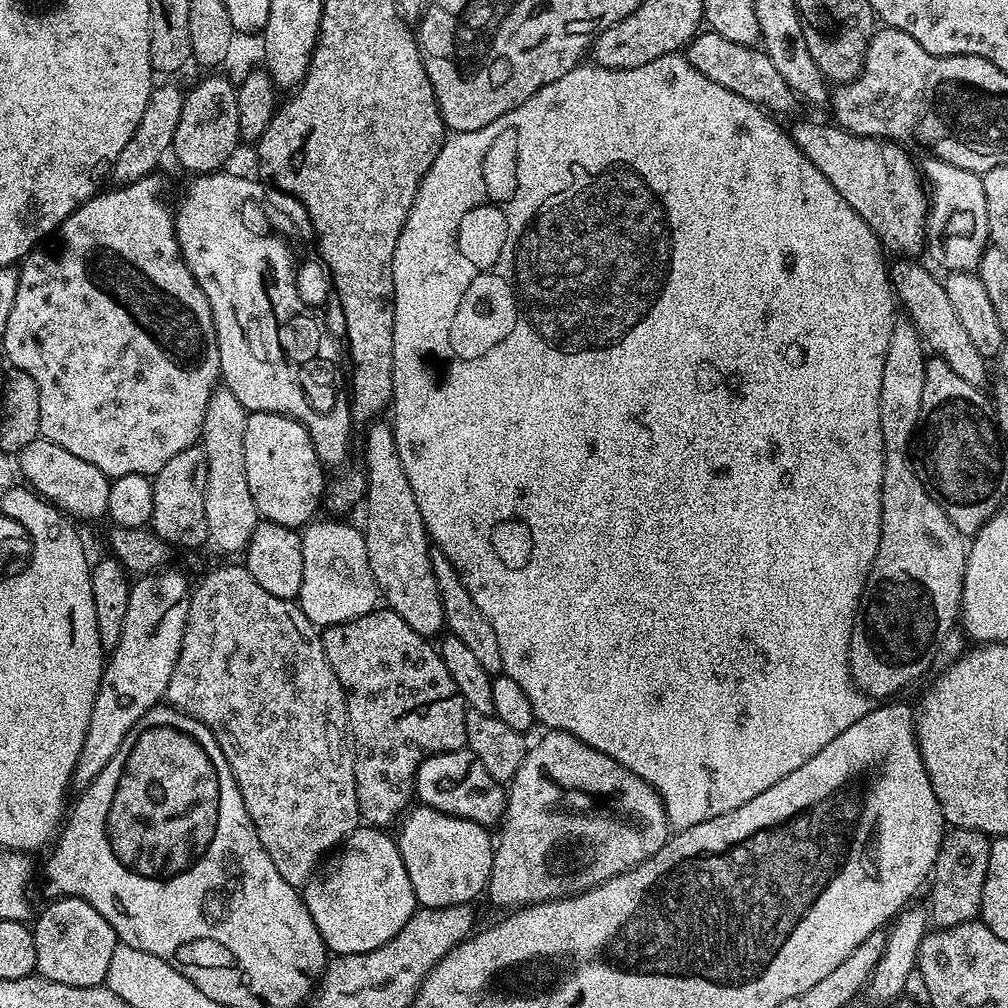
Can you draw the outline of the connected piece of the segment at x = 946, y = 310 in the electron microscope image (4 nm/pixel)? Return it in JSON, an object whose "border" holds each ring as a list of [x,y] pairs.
{"border":[[[908,258],[890,268],[890,279],[894,289],[895,299],[899,307],[908,311],[907,319],[916,327],[917,334],[929,353],[935,359],[946,362],[954,374],[962,374],[970,386],[983,389],[989,383],[988,364],[989,361],[982,354],[978,354],[978,349],[970,342],[970,337],[966,334],[966,329],[962,327],[958,314],[954,311],[954,306],[950,303],[950,298],[946,295],[943,283],[939,279],[935,280],[922,265],[910,262]]]}

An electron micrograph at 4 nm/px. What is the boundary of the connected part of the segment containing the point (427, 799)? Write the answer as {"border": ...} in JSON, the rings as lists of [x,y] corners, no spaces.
{"border":[[[466,746],[426,757],[416,771],[415,795],[421,805],[485,826],[495,825],[503,817],[506,803],[501,781],[490,778],[490,774],[486,774],[486,766],[482,766]]]}

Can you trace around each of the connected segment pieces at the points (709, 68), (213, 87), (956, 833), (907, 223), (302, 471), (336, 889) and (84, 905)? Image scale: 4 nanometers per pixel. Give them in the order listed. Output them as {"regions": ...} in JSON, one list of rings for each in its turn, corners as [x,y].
{"regions":[[[[701,30],[688,41],[686,55],[698,74],[706,74],[710,82],[718,82],[726,86],[726,90],[734,90],[734,94],[746,98],[746,102],[754,102],[769,113],[788,112],[798,104],[796,93],[786,86],[782,74],[774,70],[774,62],[770,62],[768,55],[759,47],[730,42],[730,38],[722,38],[722,34]]],[[[208,74],[201,84],[187,89],[182,106],[182,118],[178,118],[178,130],[170,149],[171,155],[188,171],[188,174],[219,172],[224,164],[242,144],[238,126],[238,102],[236,101],[236,84],[224,76]]],[[[952,828],[947,833],[938,850],[936,864],[932,867],[930,888],[932,884],[932,908],[930,907],[930,920],[937,929],[953,928],[977,919],[982,906],[982,886],[986,883],[986,866],[990,866],[990,846],[992,840],[983,832],[966,830],[965,828]]],[[[800,120],[793,128],[790,128],[792,140],[814,162],[826,178],[830,178],[830,186],[854,206],[854,210],[870,226],[870,230],[881,242],[881,245],[889,253],[902,252],[898,254],[912,254],[925,247],[926,244],[926,225],[928,222],[928,205],[930,203],[929,193],[922,183],[922,172],[906,153],[903,152],[901,145],[896,142],[889,142],[884,138],[874,136],[856,136],[853,132],[837,126],[835,123],[819,124],[816,120]]],[[[253,412],[249,415],[248,421],[246,422],[246,438],[244,441],[246,442],[246,482],[250,482],[250,494],[254,498],[254,506],[256,507],[257,513],[263,519],[274,522],[275,524],[281,524],[287,528],[295,528],[297,530],[303,529],[317,515],[317,513],[315,514],[316,507],[322,504],[326,496],[326,479],[324,480],[326,472],[321,465],[318,454],[314,450],[314,442],[310,438],[308,429],[287,414],[278,412]]],[[[375,826],[356,828],[342,845],[344,852],[329,855],[302,889],[306,910],[329,953],[345,956],[378,950],[416,912],[414,886],[410,886],[399,843],[388,834]]],[[[77,896],[56,898],[56,901],[31,925],[34,938],[34,954],[36,955],[36,972],[50,982],[62,982],[62,986],[78,986],[79,988],[99,988],[105,983],[110,958],[118,945],[114,930],[90,902]]]]}

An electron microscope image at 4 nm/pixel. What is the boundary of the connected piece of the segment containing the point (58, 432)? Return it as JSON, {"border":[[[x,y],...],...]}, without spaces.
{"border":[[[156,174],[144,176],[129,184],[109,187],[109,192],[97,191],[91,200],[86,201],[81,208],[75,208],[64,219],[47,243],[33,248],[24,257],[19,265],[20,277],[18,294],[14,294],[14,310],[10,310],[6,334],[2,337],[4,352],[10,362],[8,364],[30,374],[37,383],[41,403],[39,435],[62,446],[62,450],[70,450],[70,454],[90,462],[90,466],[98,466],[98,470],[102,470],[102,474],[110,478],[122,474],[142,474],[155,478],[158,470],[162,470],[162,466],[166,466],[166,462],[170,462],[174,454],[182,454],[182,450],[193,447],[201,439],[204,430],[206,406],[221,383],[218,338],[210,302],[206,294],[202,294],[202,286],[198,286],[194,274],[188,269],[184,256],[180,253],[180,244],[176,241],[174,212],[160,201],[164,184],[158,177]]]}

